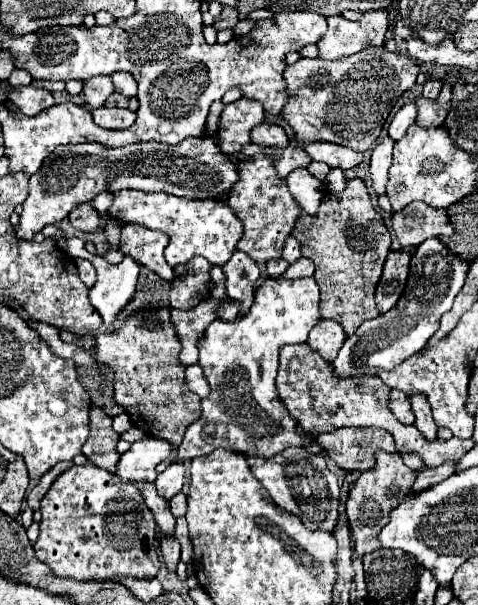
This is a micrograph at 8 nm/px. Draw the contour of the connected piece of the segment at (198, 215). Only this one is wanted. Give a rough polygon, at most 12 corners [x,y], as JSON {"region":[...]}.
{"region":[[138,190],[108,214],[170,234],[172,268],[204,256],[222,266],[242,222],[224,200]]}

